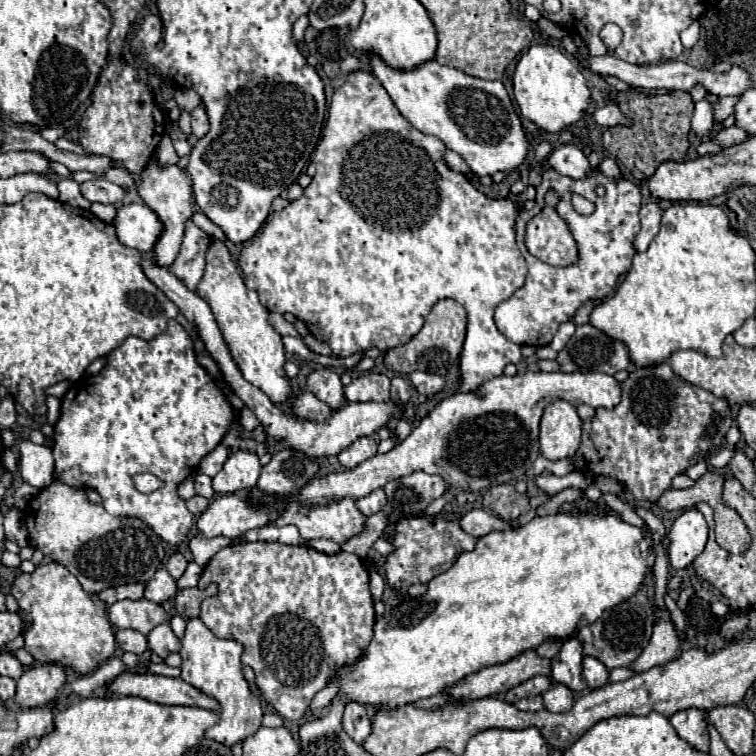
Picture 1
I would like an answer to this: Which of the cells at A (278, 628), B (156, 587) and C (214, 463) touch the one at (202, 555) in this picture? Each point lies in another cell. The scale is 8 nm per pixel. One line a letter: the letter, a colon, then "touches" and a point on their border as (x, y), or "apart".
A: touches (217, 552)
B: apart
C: apart

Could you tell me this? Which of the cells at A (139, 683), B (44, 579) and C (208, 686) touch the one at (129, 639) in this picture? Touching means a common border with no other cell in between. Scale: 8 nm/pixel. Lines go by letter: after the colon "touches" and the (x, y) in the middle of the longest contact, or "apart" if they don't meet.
A: apart
B: touches (114, 638)
C: apart

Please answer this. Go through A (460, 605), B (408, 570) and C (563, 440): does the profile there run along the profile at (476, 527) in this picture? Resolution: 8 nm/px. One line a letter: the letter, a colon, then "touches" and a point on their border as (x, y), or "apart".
A: touches (494, 530)
B: touches (465, 531)
C: apart

